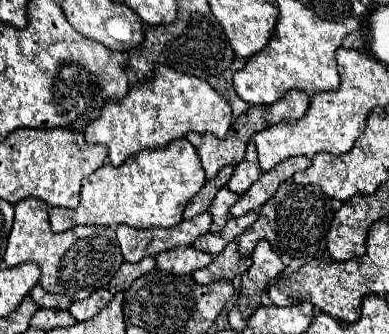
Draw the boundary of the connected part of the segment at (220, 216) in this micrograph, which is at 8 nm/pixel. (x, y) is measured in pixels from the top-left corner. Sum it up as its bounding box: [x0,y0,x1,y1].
[209,188,239,234]

